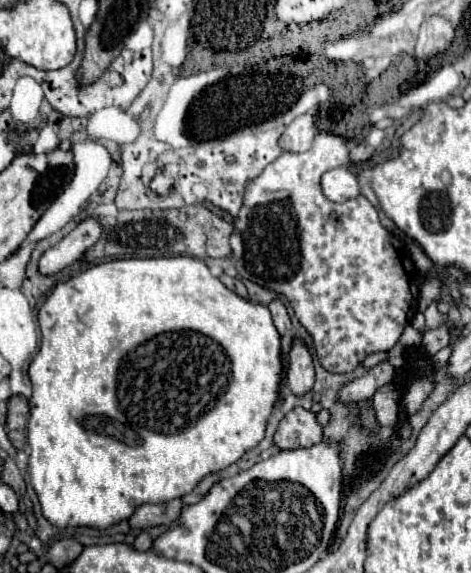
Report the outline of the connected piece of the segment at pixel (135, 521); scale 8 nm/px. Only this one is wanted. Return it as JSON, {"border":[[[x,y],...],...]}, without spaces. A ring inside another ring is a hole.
{"border":[[[179,498],[169,502],[159,502],[159,504],[141,504],[129,518],[129,524],[131,528],[149,528],[149,526],[169,524],[179,518],[181,508],[183,504]]]}

